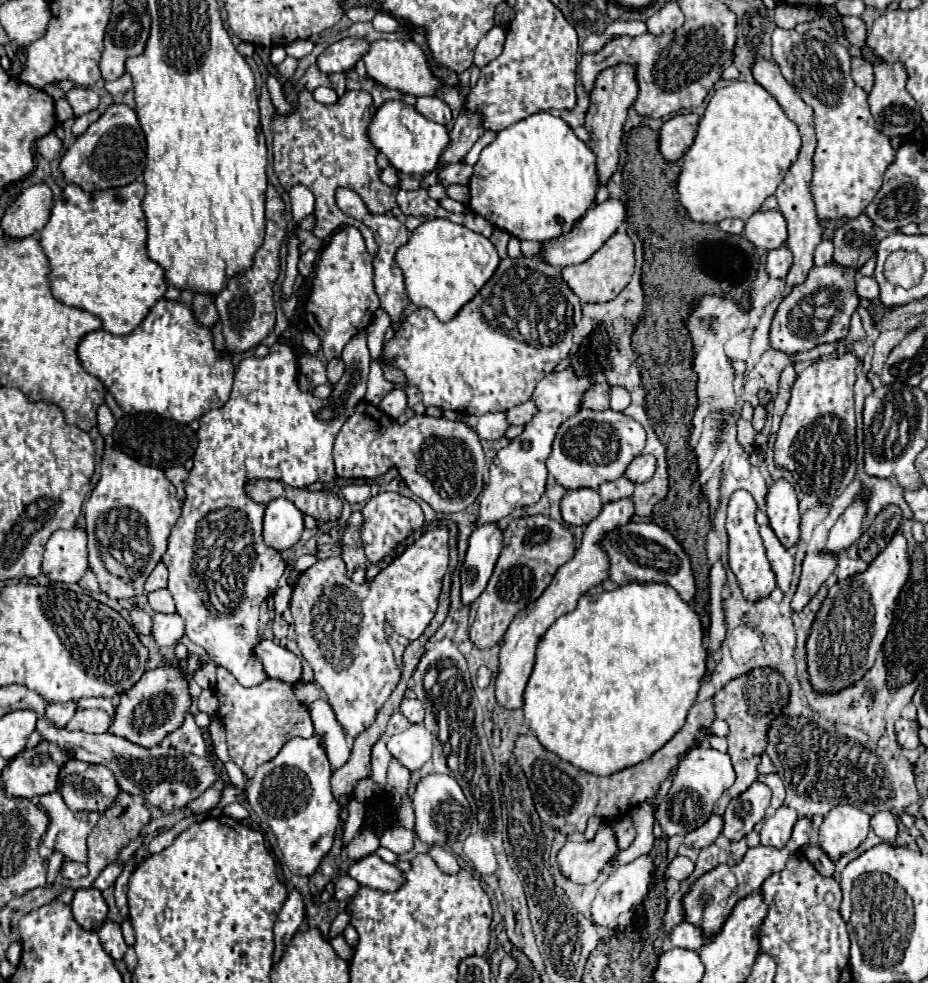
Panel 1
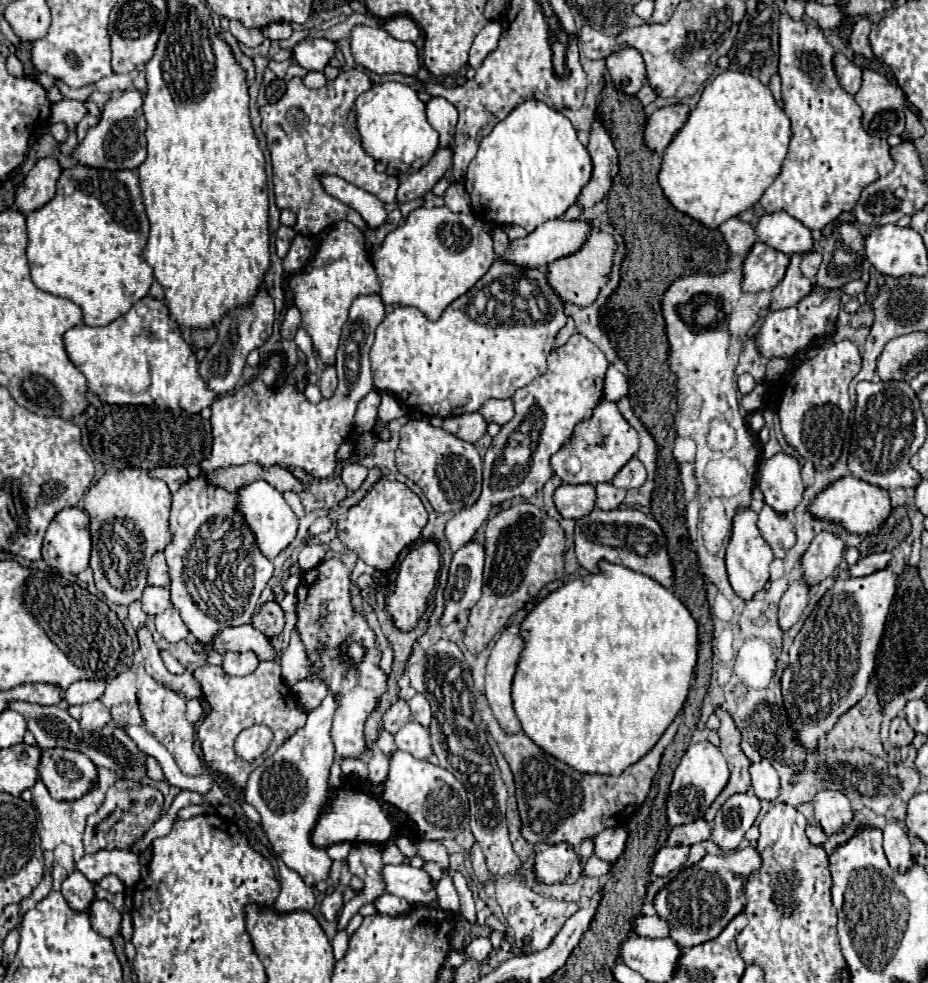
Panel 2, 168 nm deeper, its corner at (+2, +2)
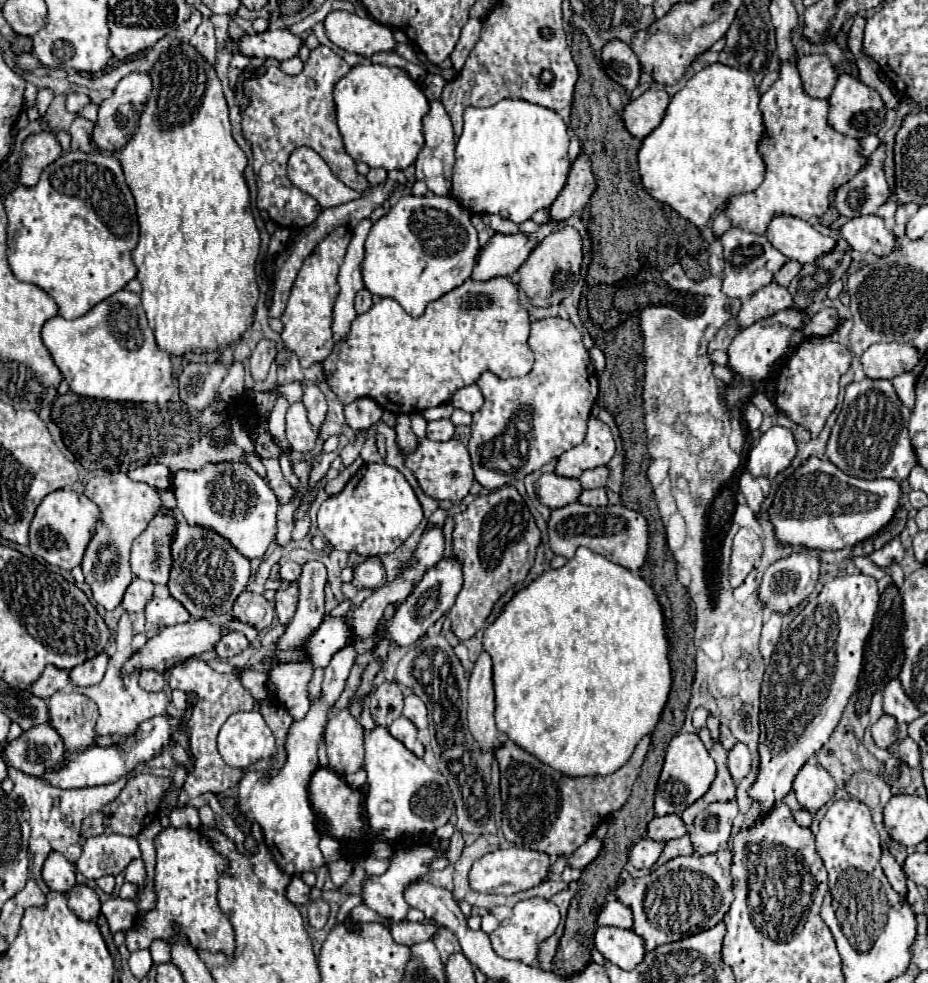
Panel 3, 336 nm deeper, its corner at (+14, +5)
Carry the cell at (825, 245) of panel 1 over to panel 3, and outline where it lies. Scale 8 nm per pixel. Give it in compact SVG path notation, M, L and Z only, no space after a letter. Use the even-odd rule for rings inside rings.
M788 261L776 275L774 275L774 283L778 283L778 285L782 285L782 287L788 287L790 285L790 281L798 275L798 271L800 271L800 263L798 261Z

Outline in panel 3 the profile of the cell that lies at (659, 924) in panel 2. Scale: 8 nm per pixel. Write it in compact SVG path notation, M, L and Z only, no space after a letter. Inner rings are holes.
M608 895L598 917L598 925L610 925L610 927L622 927L622 929L632 929L632 913L622 905L614 895Z

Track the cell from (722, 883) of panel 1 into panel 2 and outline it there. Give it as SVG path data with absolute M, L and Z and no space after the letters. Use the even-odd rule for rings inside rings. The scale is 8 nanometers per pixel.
M748 846L728 856L706 854L698 864L680 870L680 874L670 884L666 884L654 898L654 908L658 916L670 924L670 938L682 950L714 940L726 928L726 924L744 910L746 904L744 884L748 876L760 866L762 866L762 858L758 850ZM714 874L720 876L724 882L714 882ZM722 884L724 884L724 892L722 892Z

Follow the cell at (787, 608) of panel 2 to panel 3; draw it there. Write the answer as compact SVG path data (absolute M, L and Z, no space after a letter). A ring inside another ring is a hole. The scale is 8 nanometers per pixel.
M772 613L768 617L768 621L762 627L762 637L760 637L760 655L764 659L768 659L780 639L780 627L782 627L782 615L780 613Z

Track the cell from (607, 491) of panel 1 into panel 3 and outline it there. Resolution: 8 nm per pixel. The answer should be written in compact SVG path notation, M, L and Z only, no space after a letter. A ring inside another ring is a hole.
M604 487L582 491L582 495L578 497L578 501L584 503L584 505L594 505L594 507L598 507L598 505L608 505L608 497L606 497Z

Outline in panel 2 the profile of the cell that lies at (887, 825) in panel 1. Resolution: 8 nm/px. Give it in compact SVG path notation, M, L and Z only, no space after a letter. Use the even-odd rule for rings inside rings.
M888 822L884 828L884 852L892 868L898 872L904 872L912 864L912 854L910 854L910 840L906 832L900 828L896 822Z

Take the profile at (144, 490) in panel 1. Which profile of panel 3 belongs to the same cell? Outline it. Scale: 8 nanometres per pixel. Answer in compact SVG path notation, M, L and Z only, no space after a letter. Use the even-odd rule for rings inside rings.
M110 473L104 477L94 477L88 481L84 493L96 505L100 505L102 517L84 553L82 571L96 603L102 605L106 611L112 611L120 605L126 587L134 579L134 573L130 569L130 549L138 533L142 533L142 529L146 529L146 525L150 523L150 517L156 515L160 507L160 495L156 489L150 489L150 485L130 481L126 473Z

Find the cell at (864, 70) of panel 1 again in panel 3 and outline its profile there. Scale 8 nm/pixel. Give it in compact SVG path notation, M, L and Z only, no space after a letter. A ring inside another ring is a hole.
M806 55L798 59L796 67L802 77L804 91L816 99L828 99L834 89L834 81L838 79L830 59L826 55Z

